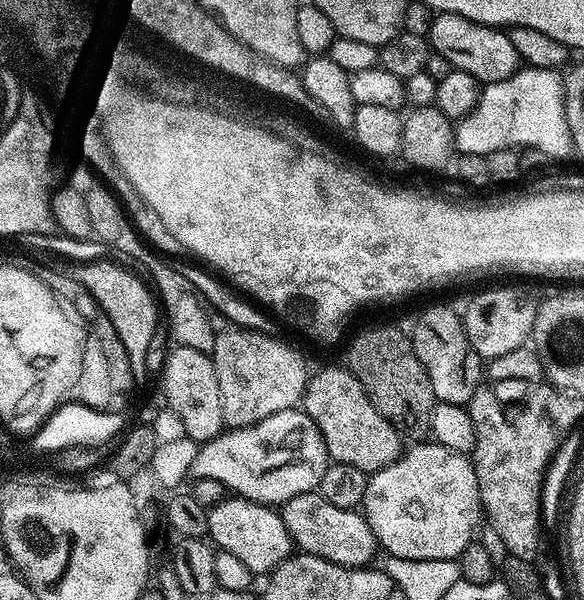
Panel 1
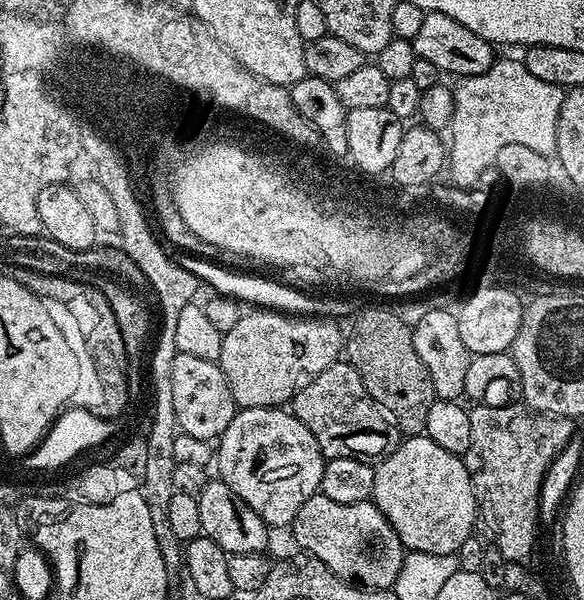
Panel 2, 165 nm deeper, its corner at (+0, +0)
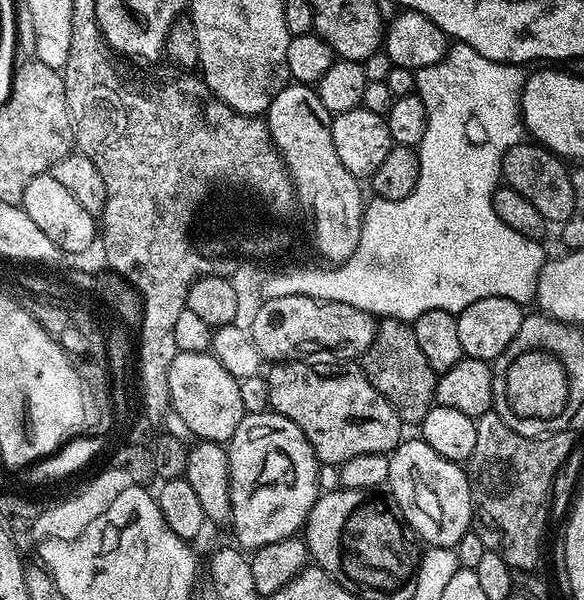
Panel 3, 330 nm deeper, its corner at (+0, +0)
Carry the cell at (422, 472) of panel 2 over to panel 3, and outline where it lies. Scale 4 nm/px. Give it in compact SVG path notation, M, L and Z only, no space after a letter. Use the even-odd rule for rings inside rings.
M419 438L401 439L388 460L386 488L390 499L398 502L404 521L425 545L433 548L455 548L456 543L474 524L472 491L468 485L467 471L457 461L442 458L438 450L430 450L427 442Z

